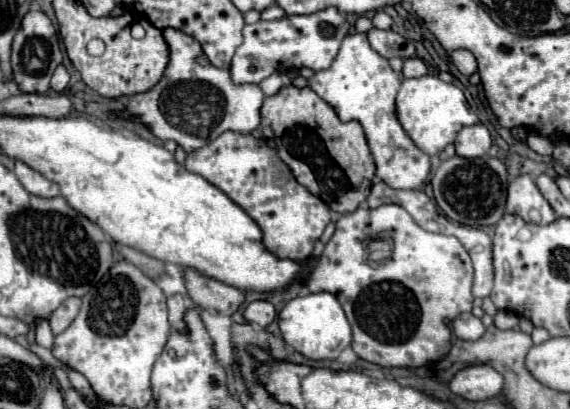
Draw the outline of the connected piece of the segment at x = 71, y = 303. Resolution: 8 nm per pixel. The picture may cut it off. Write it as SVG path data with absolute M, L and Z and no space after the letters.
M67 298L51 316L49 316L49 324L53 334L61 334L79 314L81 308L81 298Z

